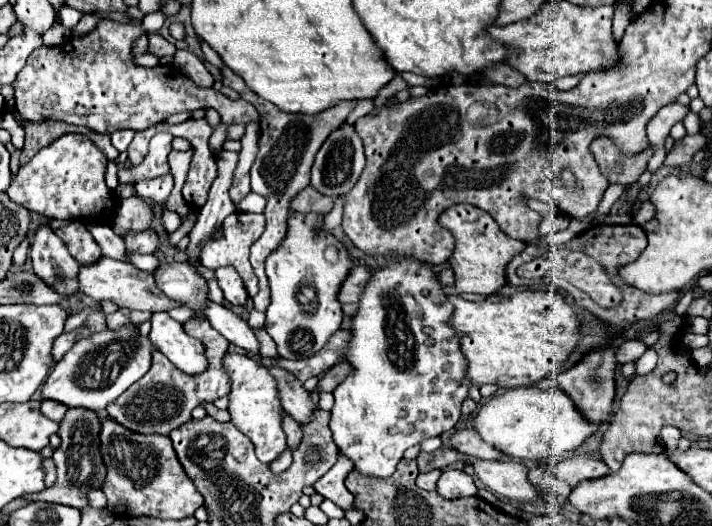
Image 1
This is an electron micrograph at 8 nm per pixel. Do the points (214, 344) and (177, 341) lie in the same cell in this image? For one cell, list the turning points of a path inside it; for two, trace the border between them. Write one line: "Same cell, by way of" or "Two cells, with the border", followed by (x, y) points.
Two cells, with the border (204, 371), (207, 369), (207, 359), (204, 353), (203, 343), (199, 342), (199, 340), (197, 340), (194, 336), (187, 334), (185, 325)

